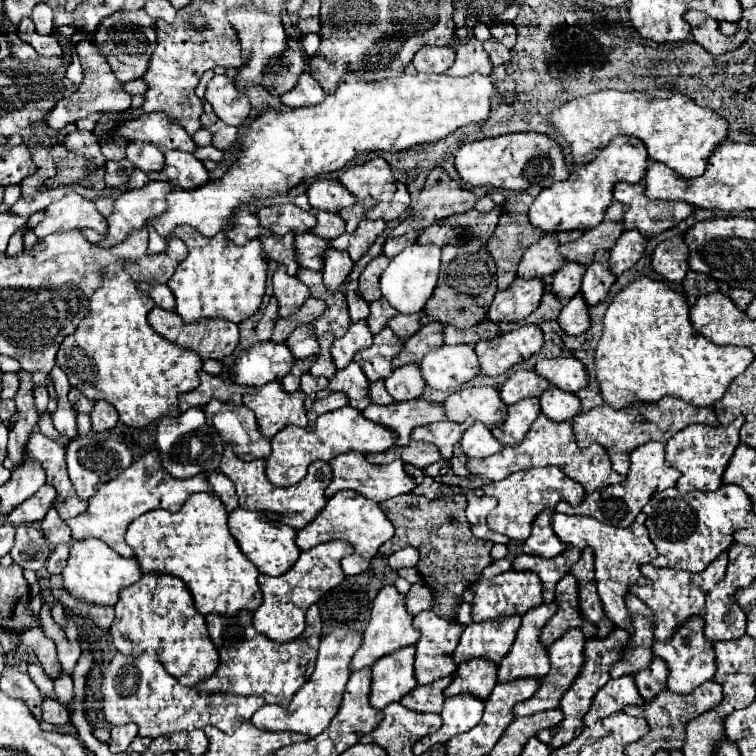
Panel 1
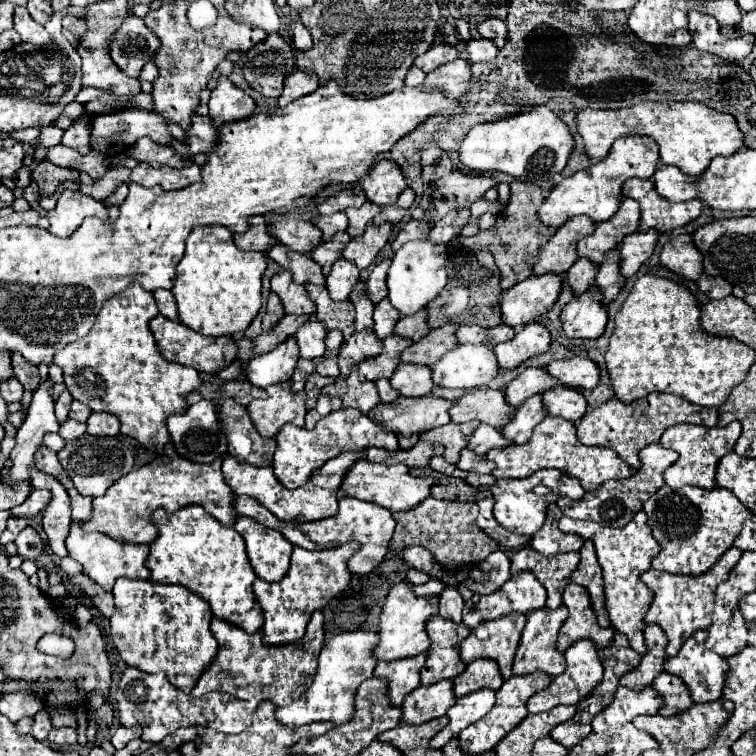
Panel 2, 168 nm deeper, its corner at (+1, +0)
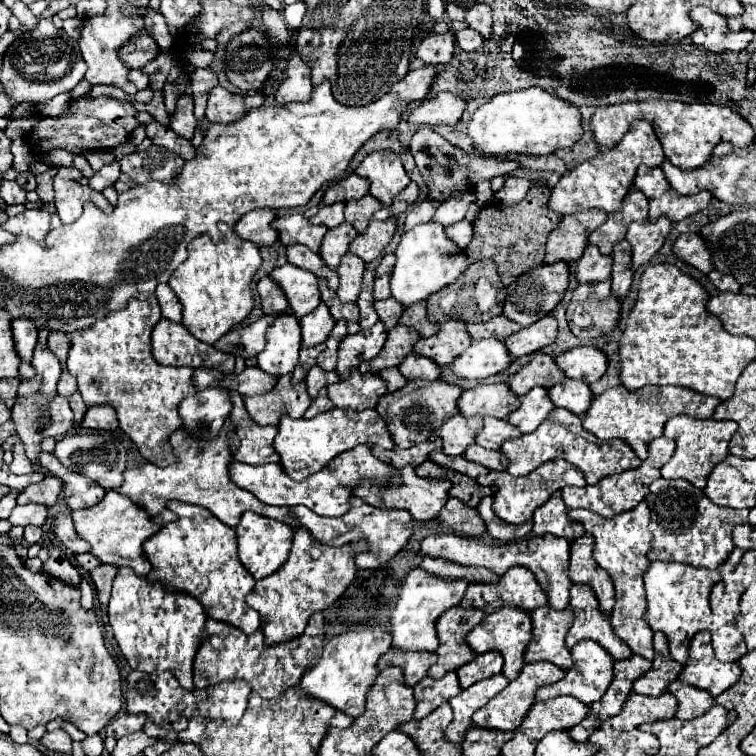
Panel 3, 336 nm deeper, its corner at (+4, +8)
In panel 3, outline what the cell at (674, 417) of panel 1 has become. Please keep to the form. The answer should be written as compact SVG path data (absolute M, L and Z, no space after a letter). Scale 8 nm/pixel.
M617 385L593 399L589 411L583 415L583 427L601 441L623 439L625 443L631 445L635 455L641 461L645 461L647 445L663 435L663 425L667 419L681 413L689 417L709 419L719 403L721 399L717 397L701 395L685 387L641 387L637 391L627 391L623 385Z

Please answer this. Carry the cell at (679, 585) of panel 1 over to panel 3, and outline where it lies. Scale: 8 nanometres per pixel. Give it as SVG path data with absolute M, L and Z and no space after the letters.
M735 547L727 561L719 569L705 569L705 567L691 567L685 563L673 561L653 561L645 571L645 591L647 591L647 611L643 619L649 623L653 631L663 631L669 641L671 657L679 663L685 663L689 637L693 633L705 631L711 625L711 607L709 607L709 593L711 587L721 581L723 573L729 573L737 567L743 549Z

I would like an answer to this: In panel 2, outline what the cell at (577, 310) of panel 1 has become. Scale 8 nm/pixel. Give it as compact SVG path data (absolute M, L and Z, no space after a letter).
M590 287L586 293L572 297L560 315L562 329L568 337L598 339L608 323L606 307L602 305L602 293L598 287Z

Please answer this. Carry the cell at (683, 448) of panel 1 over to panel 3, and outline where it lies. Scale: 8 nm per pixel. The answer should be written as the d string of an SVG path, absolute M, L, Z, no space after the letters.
M675 415L665 423L665 437L677 443L673 457L661 467L661 475L665 479L685 479L691 485L703 489L707 485L707 475L711 469L727 457L727 447L737 431L735 421L717 421L717 419L695 419L689 415Z

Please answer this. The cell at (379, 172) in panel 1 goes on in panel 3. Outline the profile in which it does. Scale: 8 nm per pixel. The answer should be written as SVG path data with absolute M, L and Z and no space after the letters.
M373 151L355 169L357 175L369 179L369 193L383 205L389 205L397 193L409 185L409 177L403 169L401 159L391 151Z

